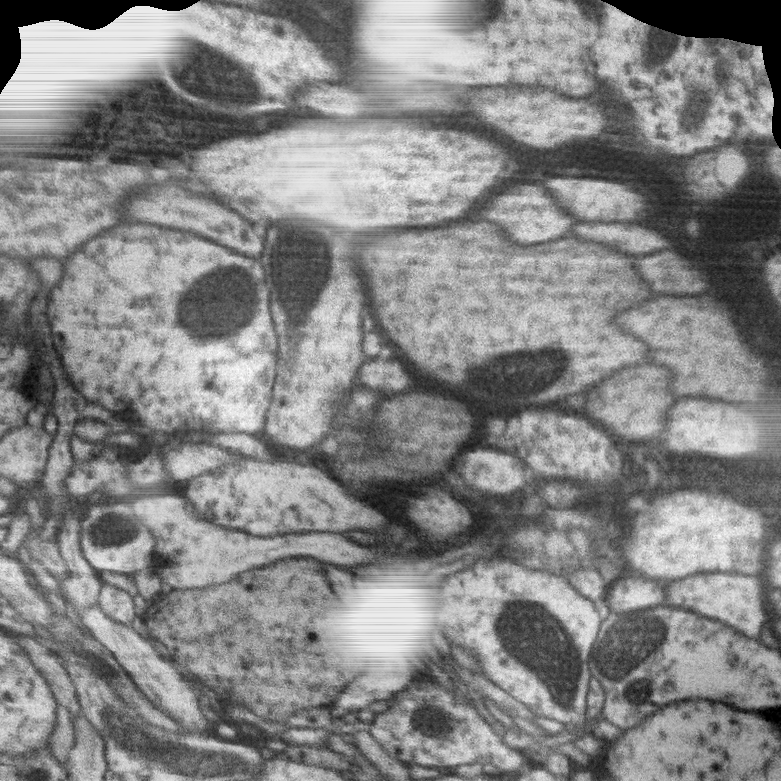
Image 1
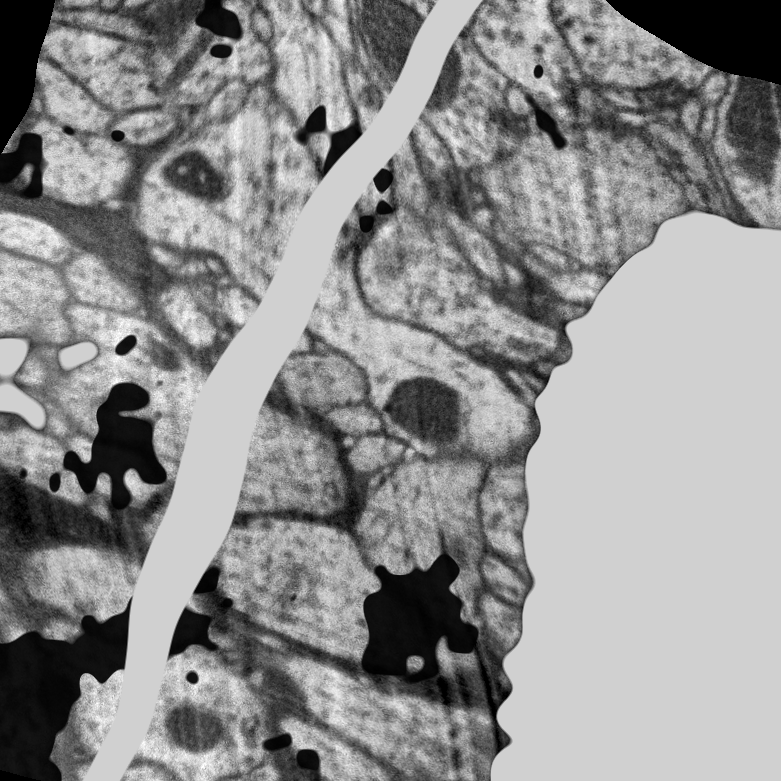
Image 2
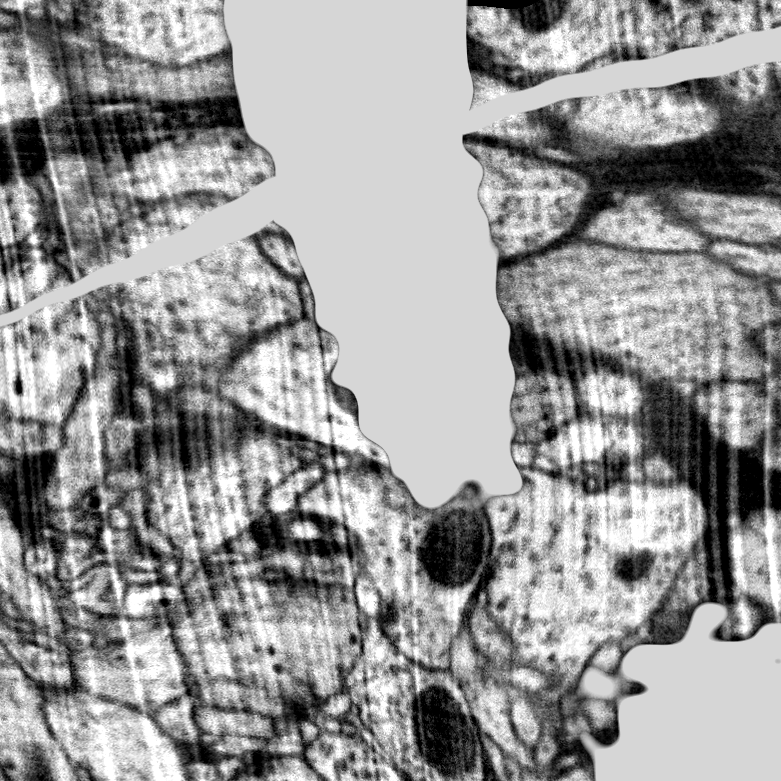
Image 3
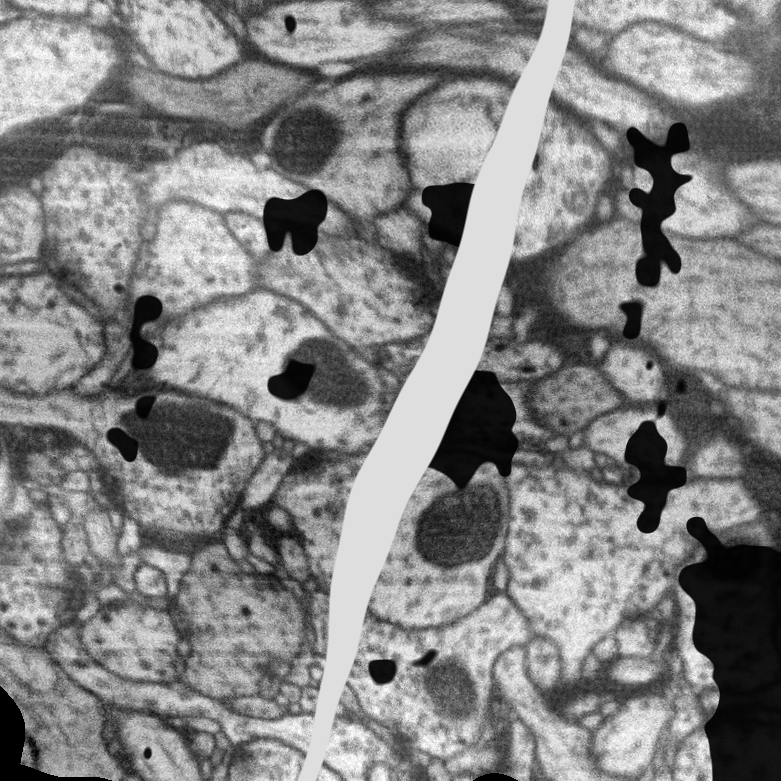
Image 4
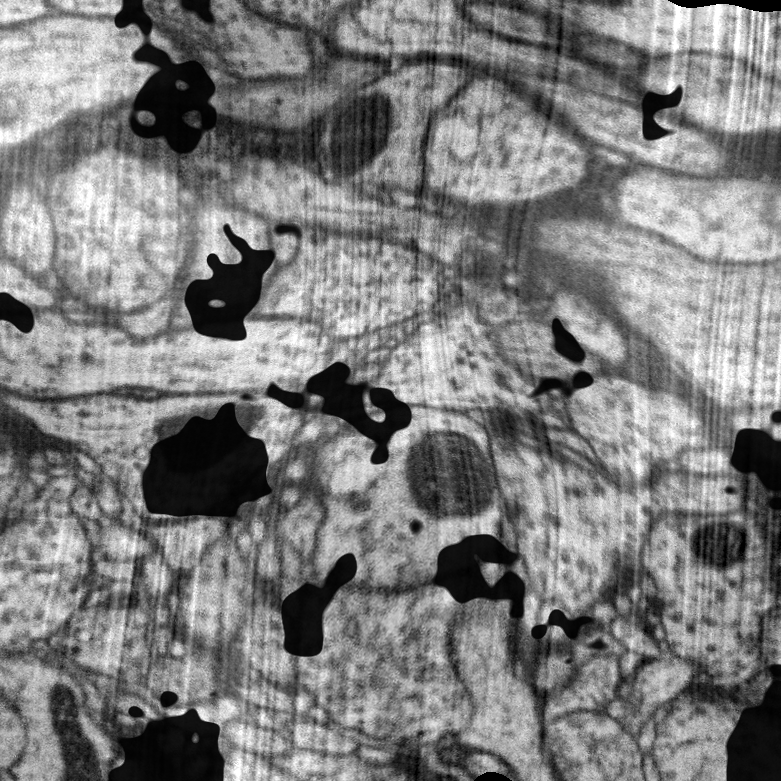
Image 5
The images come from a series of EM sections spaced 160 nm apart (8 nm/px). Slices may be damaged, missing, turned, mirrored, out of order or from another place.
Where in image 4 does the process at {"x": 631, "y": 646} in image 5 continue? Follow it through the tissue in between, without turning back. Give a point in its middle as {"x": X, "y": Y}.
{"x": 632, "y": 639}

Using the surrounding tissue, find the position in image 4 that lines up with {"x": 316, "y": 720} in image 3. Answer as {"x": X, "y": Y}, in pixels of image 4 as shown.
{"x": 298, "y": 697}

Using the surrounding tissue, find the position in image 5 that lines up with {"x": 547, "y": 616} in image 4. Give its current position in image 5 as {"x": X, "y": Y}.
{"x": 554, "y": 588}

